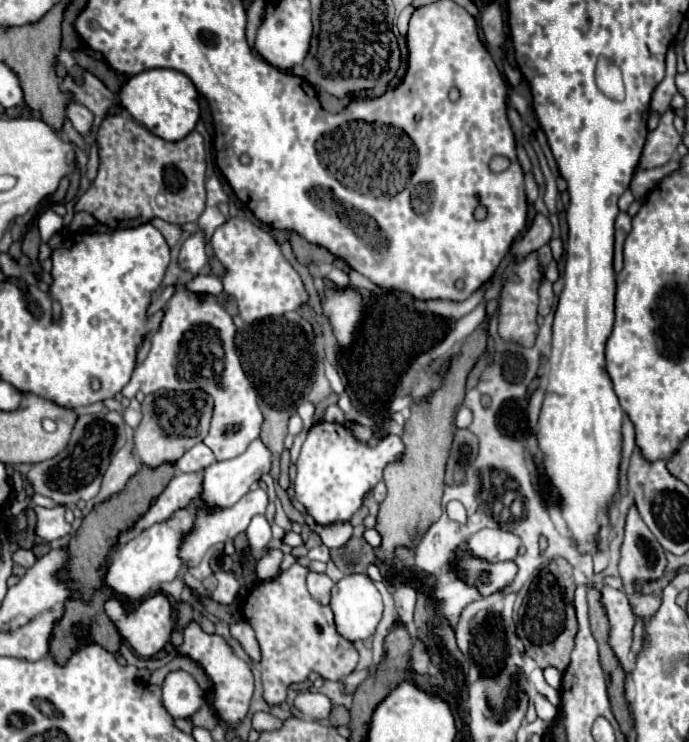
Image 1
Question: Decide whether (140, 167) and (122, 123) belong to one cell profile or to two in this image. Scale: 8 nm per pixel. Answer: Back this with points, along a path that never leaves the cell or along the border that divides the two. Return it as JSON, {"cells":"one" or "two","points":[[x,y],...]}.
{"cells":"one","points":[[126,145]]}

